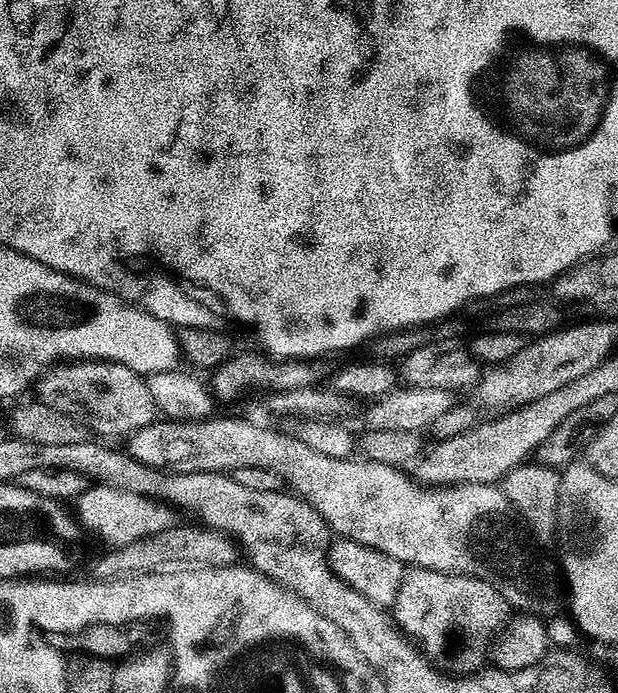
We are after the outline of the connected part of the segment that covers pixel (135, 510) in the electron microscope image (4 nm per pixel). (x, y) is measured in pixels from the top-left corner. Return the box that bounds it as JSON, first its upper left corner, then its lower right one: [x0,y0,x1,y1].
[75,486,178,550]

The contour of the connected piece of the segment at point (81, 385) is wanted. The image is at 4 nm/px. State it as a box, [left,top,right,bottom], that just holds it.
[39,362,158,438]

